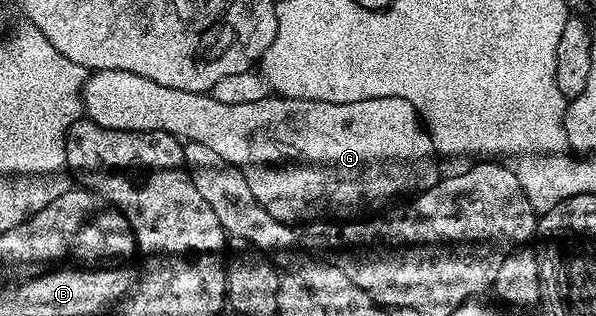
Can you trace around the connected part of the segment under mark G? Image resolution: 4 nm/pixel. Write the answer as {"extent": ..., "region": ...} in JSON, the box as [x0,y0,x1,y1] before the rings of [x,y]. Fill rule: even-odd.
{"extent":[82,70,440,224],"region":[[[96,70],[86,79],[86,89],[82,91],[82,104],[87,119],[100,128],[112,128],[113,130],[127,130],[128,132],[168,132],[173,138],[183,143],[195,142],[196,144],[208,144],[216,156],[220,156],[230,166],[235,166],[239,172],[248,180],[248,188],[256,195],[256,200],[264,204],[264,208],[276,220],[287,224],[309,224],[315,220],[350,220],[355,216],[365,215],[367,212],[374,212],[377,206],[398,198],[401,194],[413,195],[432,188],[438,183],[440,171],[440,159],[434,150],[430,139],[430,133],[425,128],[421,118],[418,117],[418,110],[408,104],[408,100],[400,100],[396,96],[384,96],[376,100],[356,100],[352,104],[328,104],[316,100],[304,100],[303,98],[283,98],[281,96],[269,96],[262,100],[255,100],[248,104],[224,104],[214,98],[213,93],[197,94],[196,92],[184,92],[180,88],[164,88],[164,84],[156,84],[156,80],[148,80],[145,76],[136,76],[136,72],[120,72],[119,70]]]}

